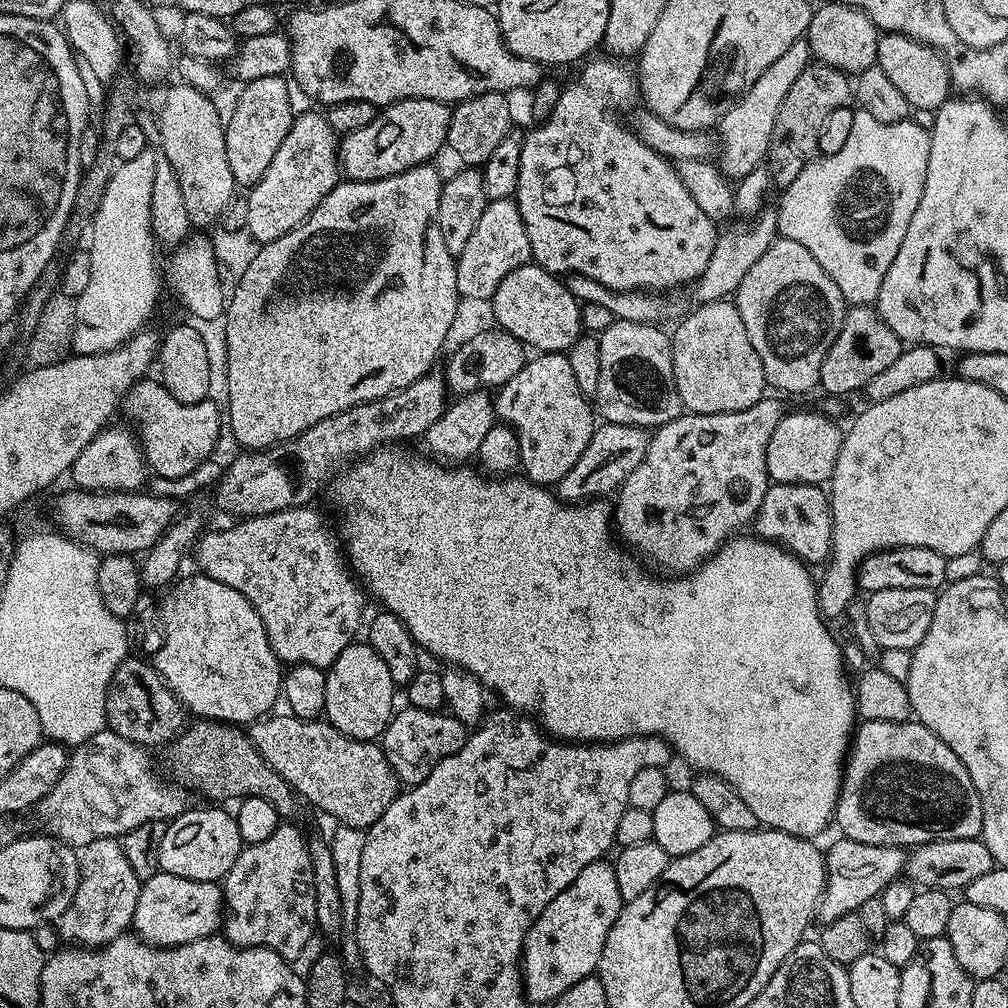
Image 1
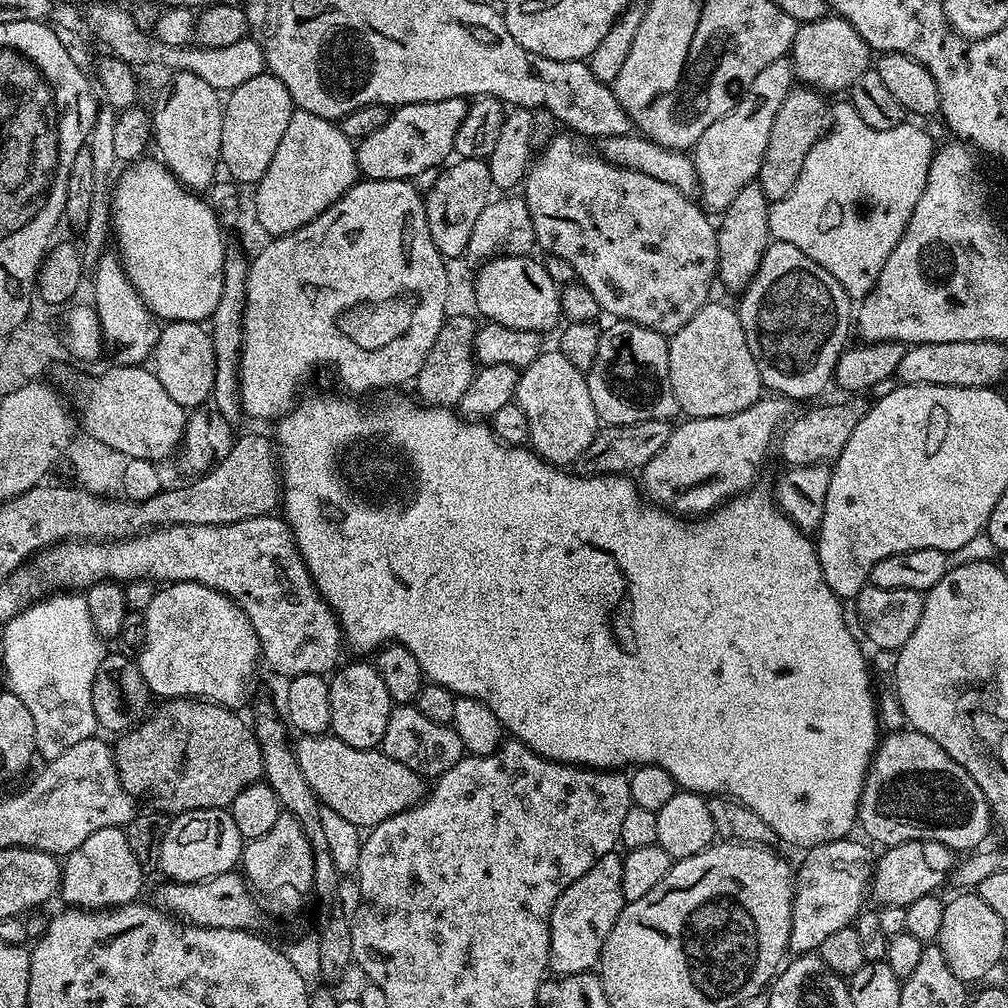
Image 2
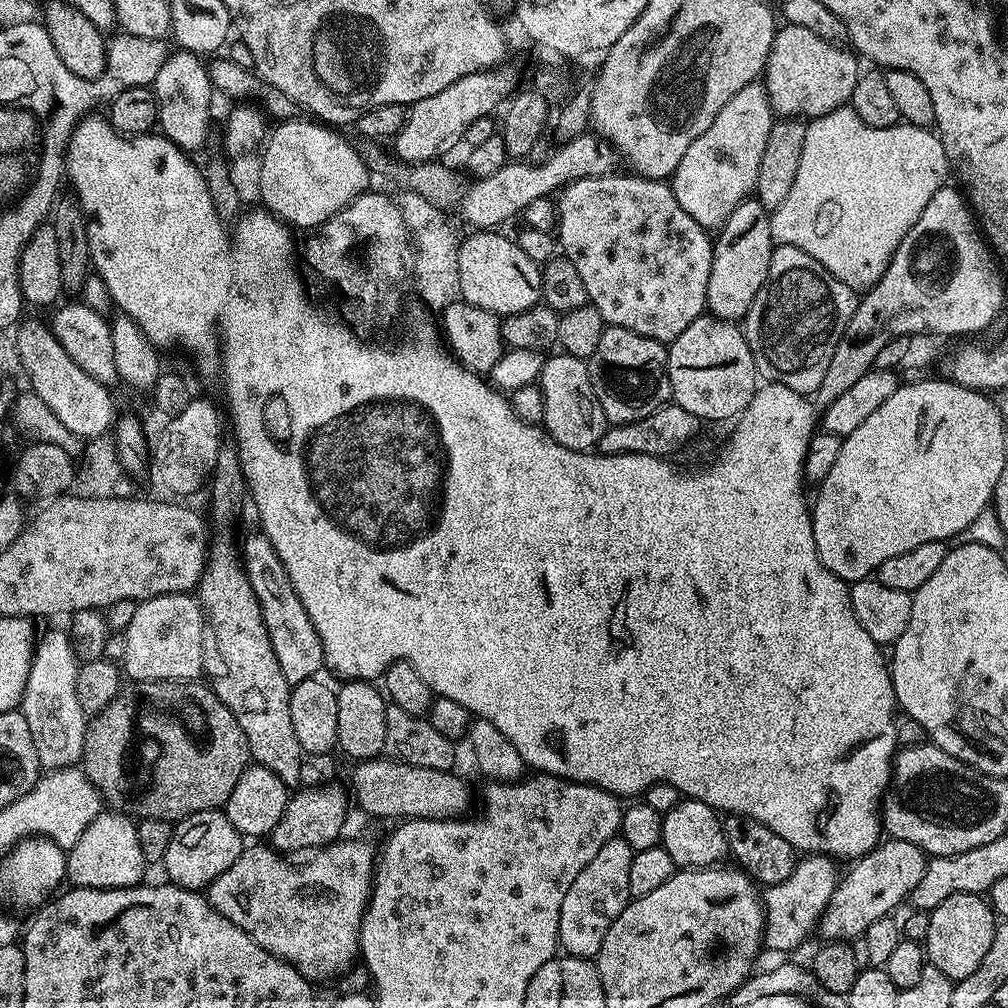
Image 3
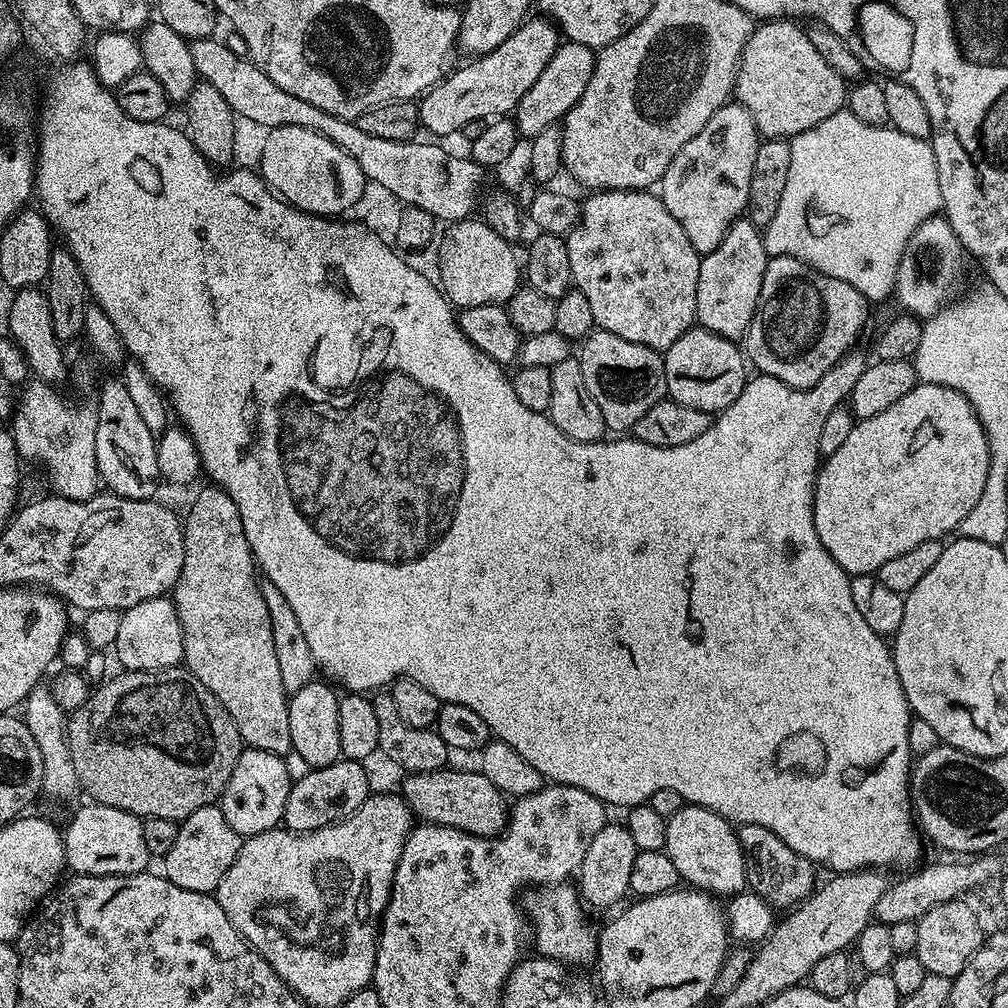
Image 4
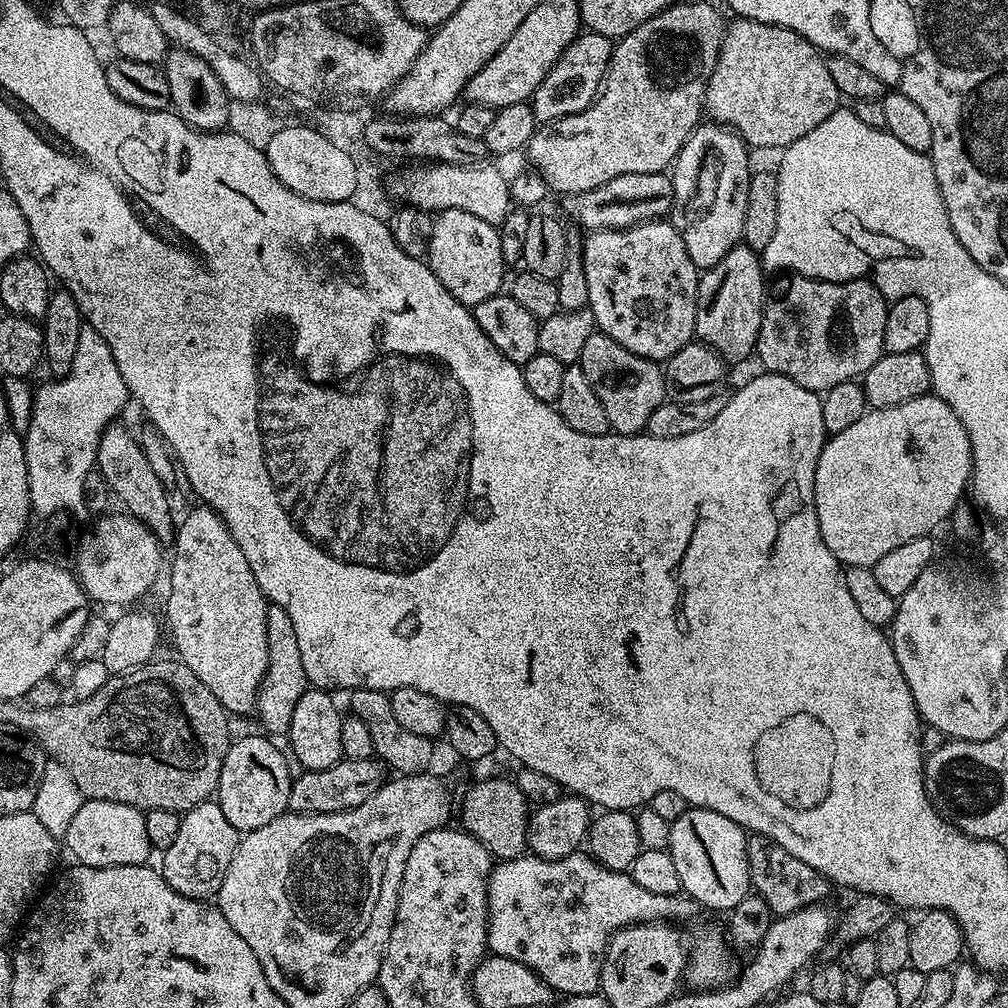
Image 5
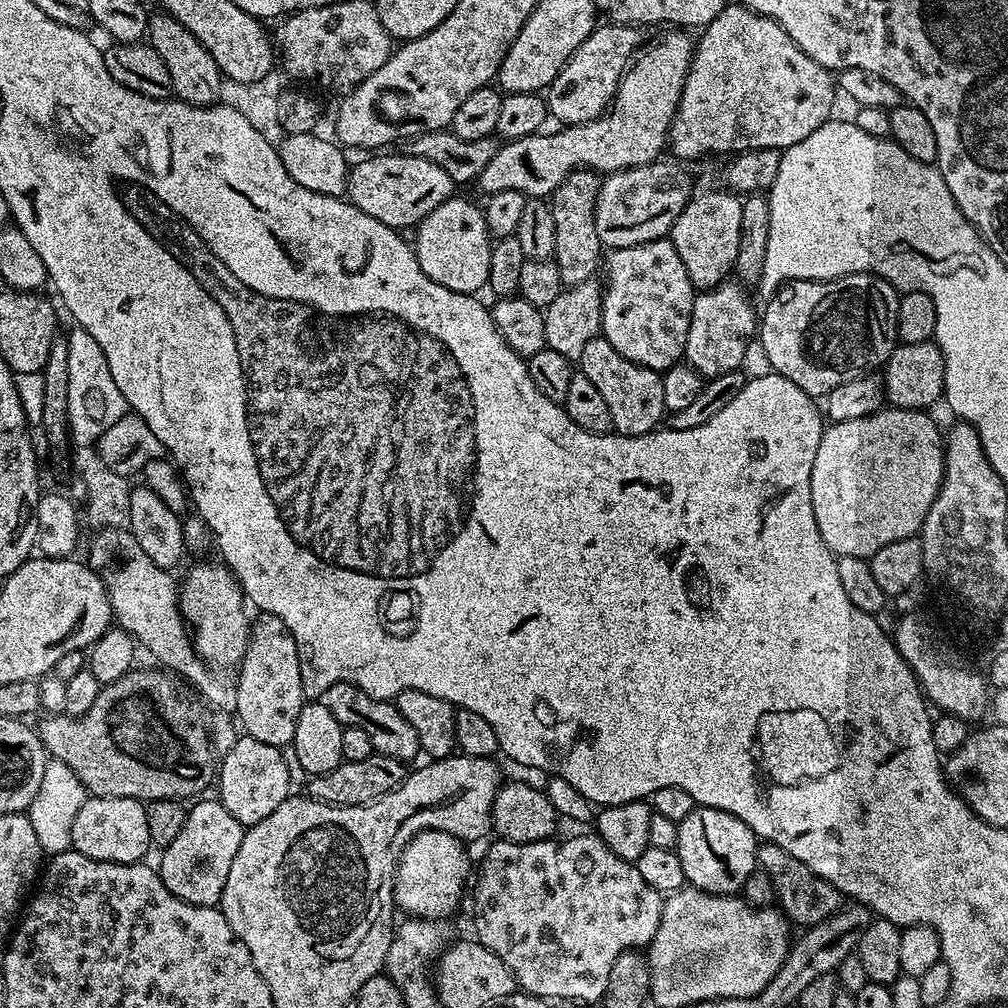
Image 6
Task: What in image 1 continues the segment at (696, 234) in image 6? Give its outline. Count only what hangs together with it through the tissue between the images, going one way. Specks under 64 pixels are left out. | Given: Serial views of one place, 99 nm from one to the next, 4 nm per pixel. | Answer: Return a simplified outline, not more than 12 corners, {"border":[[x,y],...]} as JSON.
{"border":[[789,46],[720,120],[718,167],[765,163],[774,118],[813,54]]}

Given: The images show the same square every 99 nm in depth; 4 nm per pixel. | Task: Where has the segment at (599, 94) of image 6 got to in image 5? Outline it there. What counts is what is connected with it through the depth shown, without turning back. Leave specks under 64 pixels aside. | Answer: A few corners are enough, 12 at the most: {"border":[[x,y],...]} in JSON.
{"border":[[581,31],[531,98],[537,121],[586,110],[613,41]]}

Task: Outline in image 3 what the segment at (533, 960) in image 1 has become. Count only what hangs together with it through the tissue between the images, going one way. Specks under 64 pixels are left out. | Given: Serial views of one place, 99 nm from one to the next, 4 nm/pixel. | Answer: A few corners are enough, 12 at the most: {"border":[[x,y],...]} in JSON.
{"border":[[613,836],[566,890],[558,944],[595,958],[633,899],[631,846]]}

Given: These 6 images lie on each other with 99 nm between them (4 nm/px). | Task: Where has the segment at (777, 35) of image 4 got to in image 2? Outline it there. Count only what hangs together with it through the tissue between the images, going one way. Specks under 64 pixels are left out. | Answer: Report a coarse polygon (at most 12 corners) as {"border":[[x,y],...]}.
{"border":[[842,16],[800,24],[801,85],[847,93],[874,52]]}

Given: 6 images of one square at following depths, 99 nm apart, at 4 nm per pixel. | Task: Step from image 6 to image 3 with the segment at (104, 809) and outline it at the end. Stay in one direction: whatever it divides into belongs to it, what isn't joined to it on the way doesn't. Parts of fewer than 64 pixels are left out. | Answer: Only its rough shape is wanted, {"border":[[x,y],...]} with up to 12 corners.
{"border":[[104,810],[67,849],[77,888],[145,879],[137,821]]}

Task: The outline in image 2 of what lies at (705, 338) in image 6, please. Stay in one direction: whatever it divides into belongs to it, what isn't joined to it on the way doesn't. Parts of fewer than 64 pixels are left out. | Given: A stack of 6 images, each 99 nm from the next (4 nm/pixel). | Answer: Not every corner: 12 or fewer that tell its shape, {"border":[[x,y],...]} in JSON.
{"border":[[742,186],[718,220],[719,283],[743,293],[770,247],[770,201]]}

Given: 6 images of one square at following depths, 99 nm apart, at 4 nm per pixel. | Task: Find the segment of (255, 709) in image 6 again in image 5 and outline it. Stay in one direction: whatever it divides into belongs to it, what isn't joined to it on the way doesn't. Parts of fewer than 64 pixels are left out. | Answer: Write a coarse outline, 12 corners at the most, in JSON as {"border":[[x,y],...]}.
{"border":[[266,614],[268,669],[255,715],[287,733],[310,685],[290,614]]}

